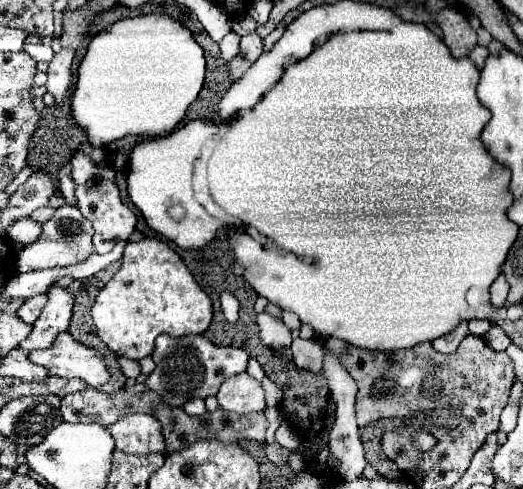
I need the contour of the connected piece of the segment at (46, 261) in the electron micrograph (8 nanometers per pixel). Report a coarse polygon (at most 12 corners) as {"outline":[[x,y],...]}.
{"outline":[[60,206],[16,272],[62,268],[94,254],[90,222]]}

